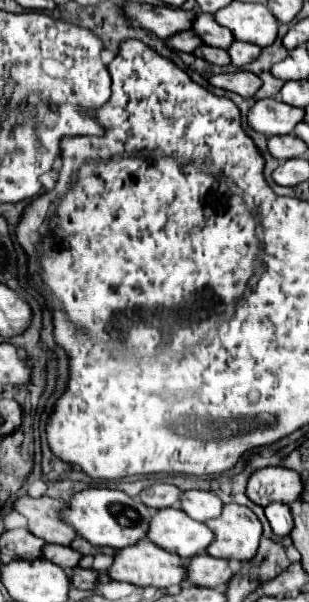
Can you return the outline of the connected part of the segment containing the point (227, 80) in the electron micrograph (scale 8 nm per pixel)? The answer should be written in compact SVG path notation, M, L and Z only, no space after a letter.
M239 70L235 74L215 74L209 78L209 84L229 90L229 92L235 92L243 98L251 98L257 92L257 88L261 86L261 80L253 72Z

